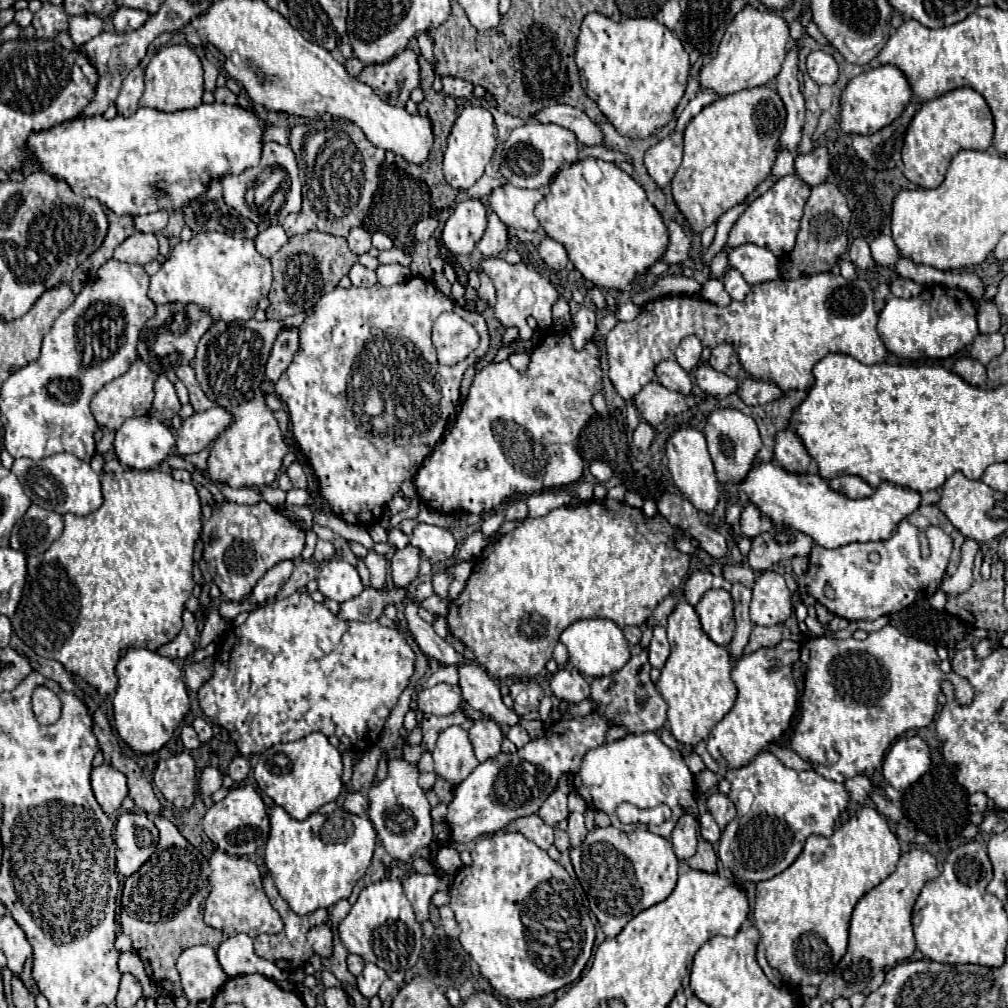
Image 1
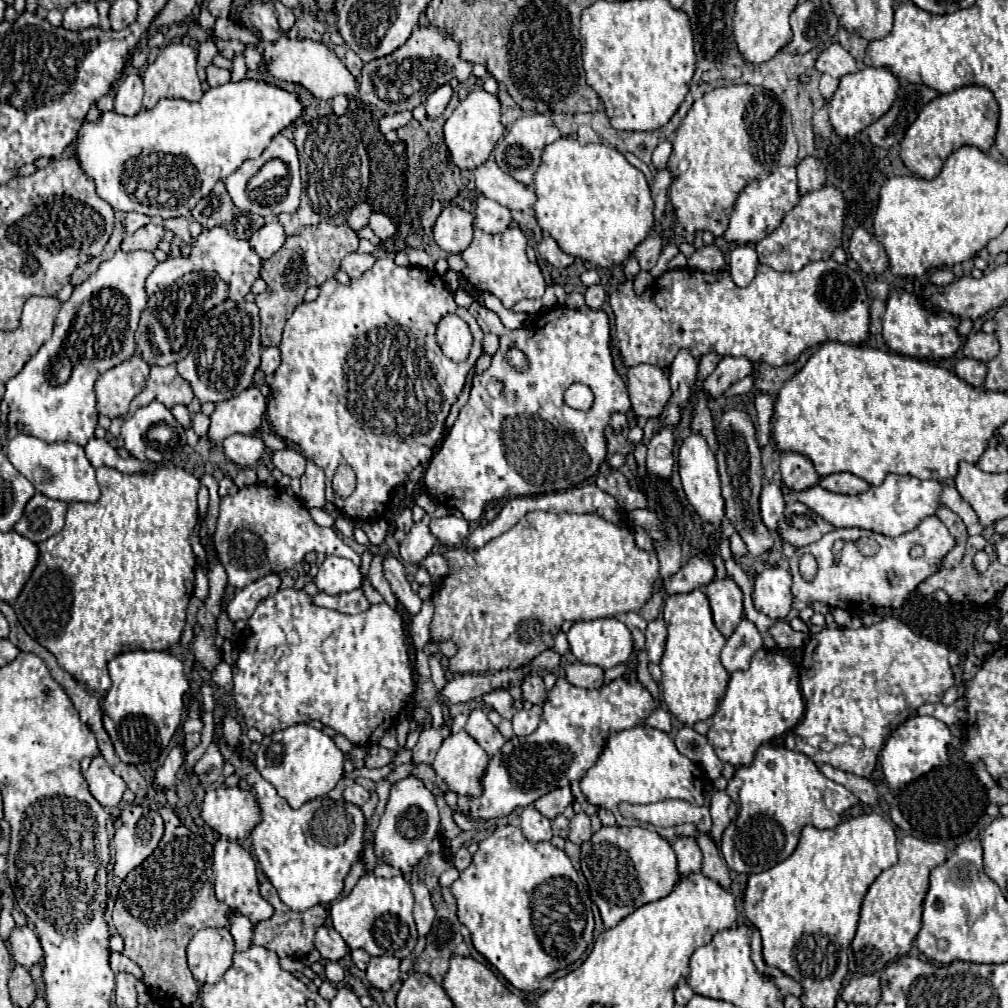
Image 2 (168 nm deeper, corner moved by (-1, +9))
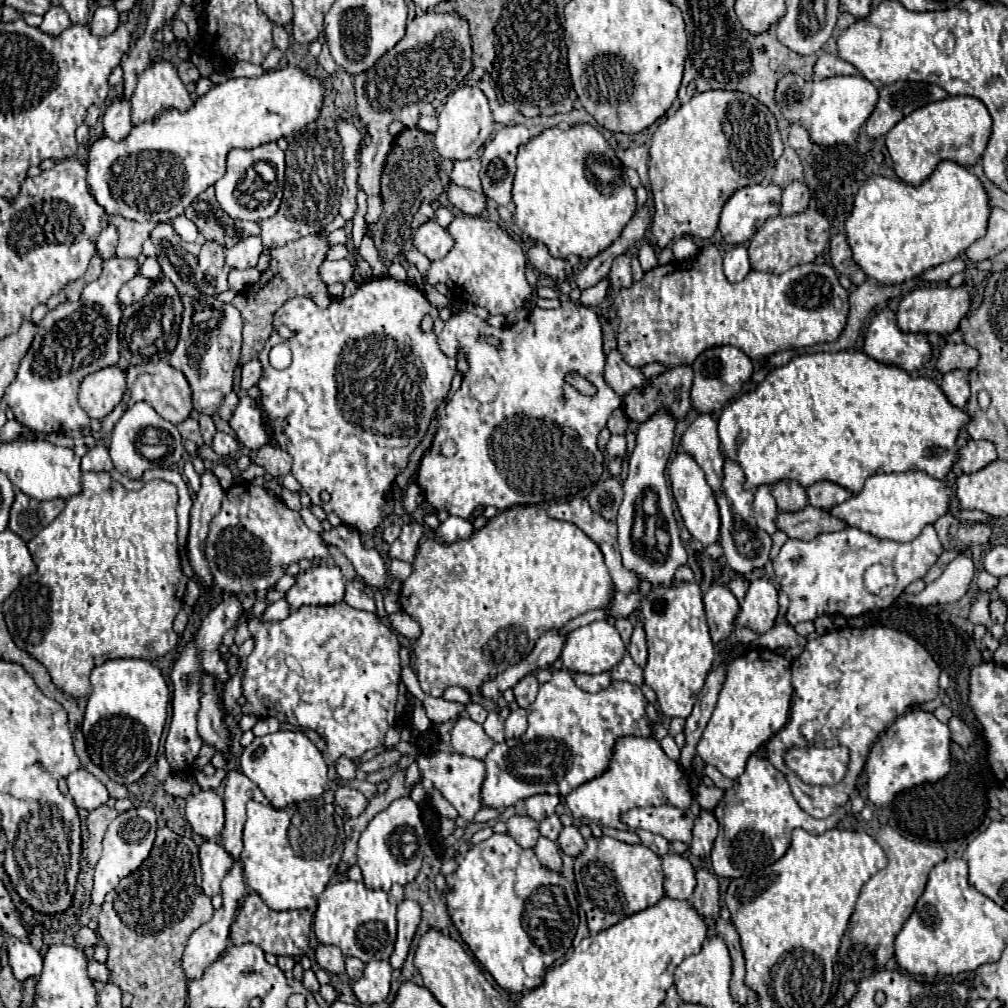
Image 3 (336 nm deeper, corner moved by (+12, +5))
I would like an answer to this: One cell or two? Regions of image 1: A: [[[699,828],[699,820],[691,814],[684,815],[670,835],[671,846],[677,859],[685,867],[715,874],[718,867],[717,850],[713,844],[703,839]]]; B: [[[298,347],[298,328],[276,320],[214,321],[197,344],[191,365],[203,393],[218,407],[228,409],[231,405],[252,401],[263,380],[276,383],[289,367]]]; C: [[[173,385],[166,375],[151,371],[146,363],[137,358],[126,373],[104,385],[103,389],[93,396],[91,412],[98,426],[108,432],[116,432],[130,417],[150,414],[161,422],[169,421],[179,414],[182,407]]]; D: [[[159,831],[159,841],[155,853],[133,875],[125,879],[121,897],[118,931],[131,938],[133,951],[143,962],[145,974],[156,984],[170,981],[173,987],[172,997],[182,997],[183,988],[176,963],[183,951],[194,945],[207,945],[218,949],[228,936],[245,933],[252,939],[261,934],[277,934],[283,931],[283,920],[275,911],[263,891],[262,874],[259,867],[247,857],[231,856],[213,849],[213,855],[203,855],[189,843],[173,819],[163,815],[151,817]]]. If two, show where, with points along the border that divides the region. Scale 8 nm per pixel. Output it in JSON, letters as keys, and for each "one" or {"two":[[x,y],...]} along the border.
{"A":{"two":[[699,833],[697,835],[696,850],[684,863]]},"B":{"two":[[285,326],[276,335],[264,364],[266,378]]},"C":{"two":[[158,374],[153,384],[153,397],[148,413]]},"D":{"two":[[208,855],[209,892],[203,905],[203,920],[228,935]]}}

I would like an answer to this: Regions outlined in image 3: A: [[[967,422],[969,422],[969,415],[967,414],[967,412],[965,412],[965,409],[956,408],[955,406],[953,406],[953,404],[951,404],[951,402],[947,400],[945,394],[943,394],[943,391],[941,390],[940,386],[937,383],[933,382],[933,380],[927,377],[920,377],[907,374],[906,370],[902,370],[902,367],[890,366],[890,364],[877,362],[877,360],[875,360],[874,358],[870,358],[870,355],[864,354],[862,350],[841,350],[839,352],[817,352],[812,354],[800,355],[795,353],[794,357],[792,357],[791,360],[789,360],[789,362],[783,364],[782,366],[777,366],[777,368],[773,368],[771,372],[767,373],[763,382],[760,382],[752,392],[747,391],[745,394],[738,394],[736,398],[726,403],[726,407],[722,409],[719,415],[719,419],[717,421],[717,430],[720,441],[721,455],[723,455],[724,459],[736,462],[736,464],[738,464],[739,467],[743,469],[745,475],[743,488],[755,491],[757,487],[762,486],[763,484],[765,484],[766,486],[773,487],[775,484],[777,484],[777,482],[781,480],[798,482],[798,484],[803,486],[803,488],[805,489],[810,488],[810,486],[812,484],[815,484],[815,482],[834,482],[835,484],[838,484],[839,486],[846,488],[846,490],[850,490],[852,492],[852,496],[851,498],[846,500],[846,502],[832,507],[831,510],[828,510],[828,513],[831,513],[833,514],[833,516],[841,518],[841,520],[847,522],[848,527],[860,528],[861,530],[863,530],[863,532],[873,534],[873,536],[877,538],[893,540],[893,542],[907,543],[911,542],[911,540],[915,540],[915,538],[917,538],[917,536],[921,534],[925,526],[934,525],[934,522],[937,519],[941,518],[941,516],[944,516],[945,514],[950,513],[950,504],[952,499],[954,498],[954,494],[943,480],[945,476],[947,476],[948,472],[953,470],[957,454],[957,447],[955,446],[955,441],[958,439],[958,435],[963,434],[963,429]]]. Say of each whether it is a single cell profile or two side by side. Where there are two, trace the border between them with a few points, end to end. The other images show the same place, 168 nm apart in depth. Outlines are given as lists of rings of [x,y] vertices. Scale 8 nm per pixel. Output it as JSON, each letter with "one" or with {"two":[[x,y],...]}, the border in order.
{"A":{"two":[[942,480],[921,470],[880,472],[872,474],[864,482],[860,491],[852,495]]}}

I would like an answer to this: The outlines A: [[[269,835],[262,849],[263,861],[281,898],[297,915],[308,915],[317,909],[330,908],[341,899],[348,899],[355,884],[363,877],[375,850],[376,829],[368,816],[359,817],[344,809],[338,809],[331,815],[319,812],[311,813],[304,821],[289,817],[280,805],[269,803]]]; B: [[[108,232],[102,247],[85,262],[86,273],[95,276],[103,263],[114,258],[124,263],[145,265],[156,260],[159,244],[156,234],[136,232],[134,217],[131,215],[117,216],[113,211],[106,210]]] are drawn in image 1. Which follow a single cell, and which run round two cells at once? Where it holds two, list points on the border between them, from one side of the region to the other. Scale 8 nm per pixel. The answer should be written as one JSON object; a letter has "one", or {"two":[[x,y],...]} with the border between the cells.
{"A":"one","B":{"two":[[136,232],[128,236],[113,251],[113,257]]}}

